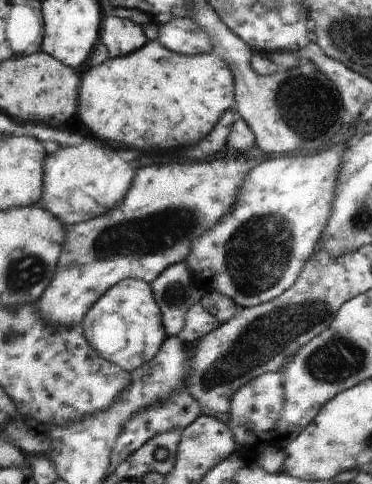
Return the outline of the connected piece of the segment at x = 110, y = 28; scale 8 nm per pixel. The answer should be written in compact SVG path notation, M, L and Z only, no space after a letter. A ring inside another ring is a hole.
M106 16L105 29L101 31L101 43L107 47L110 57L129 55L141 49L147 42L141 25L129 19Z

